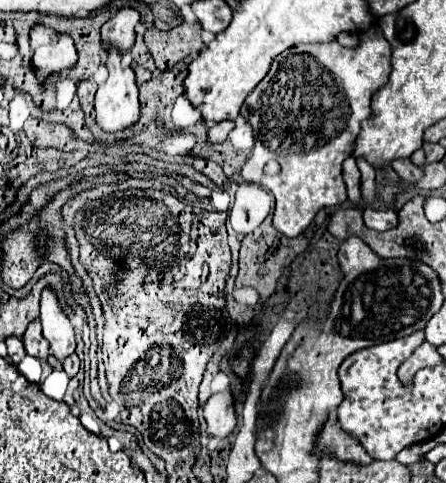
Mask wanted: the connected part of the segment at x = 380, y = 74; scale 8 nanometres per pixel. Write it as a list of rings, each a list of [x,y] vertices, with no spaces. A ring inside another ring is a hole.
[[[373,26],[371,30],[363,32],[363,34],[361,34],[361,44],[359,44],[357,48],[343,48],[339,42],[329,42],[329,44],[299,44],[299,46],[293,46],[293,48],[285,50],[283,54],[279,54],[279,56],[275,58],[275,62],[273,62],[269,74],[267,74],[267,76],[261,80],[261,84],[245,98],[245,102],[243,102],[243,106],[241,106],[241,114],[243,114],[243,116],[247,118],[247,122],[253,126],[253,132],[255,132],[255,148],[253,148],[253,156],[243,164],[241,174],[243,174],[243,180],[245,180],[245,182],[261,184],[261,186],[265,186],[267,190],[273,192],[273,196],[275,196],[273,226],[275,226],[281,234],[285,234],[285,236],[289,236],[289,238],[299,236],[299,234],[311,224],[311,220],[315,218],[315,214],[317,214],[321,208],[325,208],[325,206],[339,206],[339,204],[343,204],[343,202],[347,200],[345,182],[343,182],[343,178],[341,178],[341,164],[343,164],[343,160],[353,152],[353,146],[355,146],[353,142],[355,142],[357,134],[361,132],[361,122],[365,122],[367,118],[371,118],[371,100],[373,100],[373,94],[387,82],[387,76],[391,74],[389,60],[391,60],[391,46],[389,46],[389,42],[385,40],[385,36],[383,36],[383,32],[381,32],[379,26]],[[269,160],[279,162],[279,168],[281,168],[279,174],[267,176],[267,174],[263,172],[263,168],[265,168],[265,164],[267,164]]]

